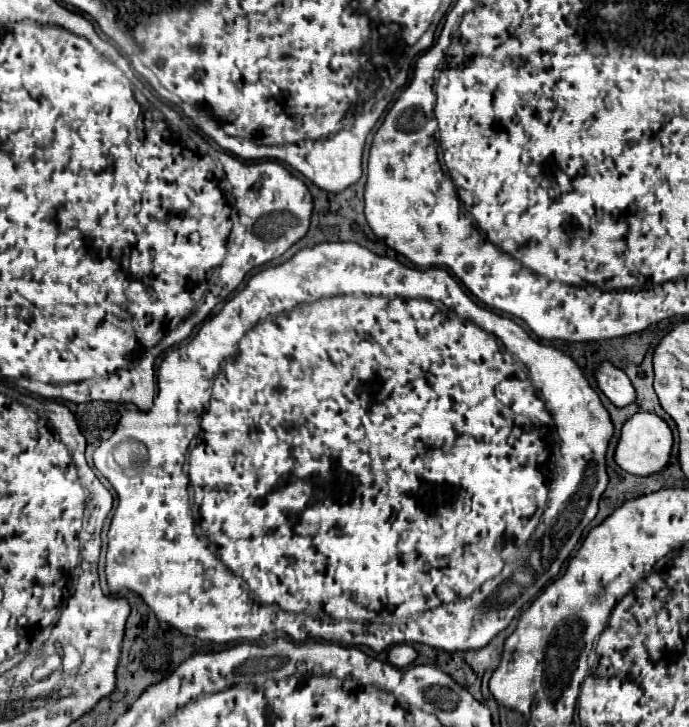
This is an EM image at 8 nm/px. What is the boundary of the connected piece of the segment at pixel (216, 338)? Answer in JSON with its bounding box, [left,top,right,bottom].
[94,242,614,652]

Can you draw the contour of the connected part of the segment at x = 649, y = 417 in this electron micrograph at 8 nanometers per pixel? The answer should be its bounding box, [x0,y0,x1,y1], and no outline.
[614,412,672,476]

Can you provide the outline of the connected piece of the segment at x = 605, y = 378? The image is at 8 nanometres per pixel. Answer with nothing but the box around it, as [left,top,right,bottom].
[594,362,634,406]

